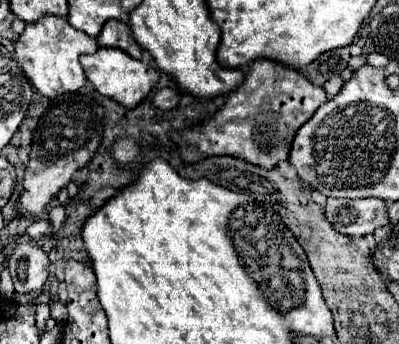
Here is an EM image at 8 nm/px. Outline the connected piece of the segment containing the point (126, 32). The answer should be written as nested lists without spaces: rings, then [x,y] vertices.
[[[110,20],[104,24],[100,36],[96,38],[98,44],[102,48],[118,48],[122,52],[128,52],[132,58],[140,58],[142,56],[142,48],[138,46],[138,42],[134,40],[132,36],[132,30],[128,24],[124,22],[116,22],[116,20]]]

